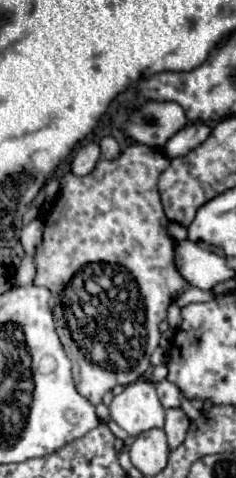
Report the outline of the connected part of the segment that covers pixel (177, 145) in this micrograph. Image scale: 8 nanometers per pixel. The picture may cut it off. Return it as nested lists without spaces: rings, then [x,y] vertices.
[[[201,122],[189,124],[181,132],[177,132],[173,138],[169,138],[169,142],[163,148],[163,154],[171,160],[177,156],[185,156],[193,148],[197,148],[207,136],[209,136],[209,126],[205,126]]]

